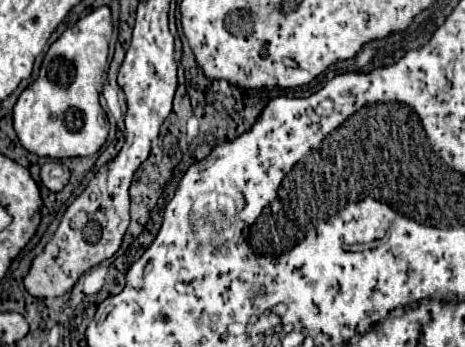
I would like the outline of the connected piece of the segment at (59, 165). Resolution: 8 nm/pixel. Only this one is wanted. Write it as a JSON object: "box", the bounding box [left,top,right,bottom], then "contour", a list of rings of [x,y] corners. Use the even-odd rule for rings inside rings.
{"box":[40,161,70,191],"contour":[[[48,161],[48,163],[42,165],[40,177],[42,177],[42,183],[50,191],[62,191],[64,185],[68,183],[70,171],[68,171],[68,167],[62,161]]]}

